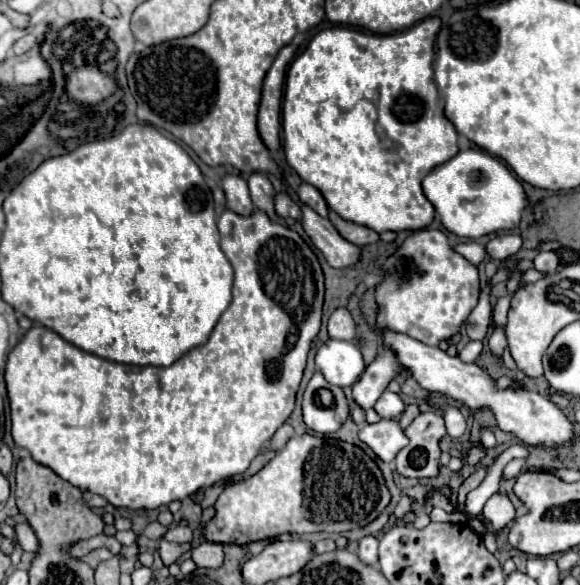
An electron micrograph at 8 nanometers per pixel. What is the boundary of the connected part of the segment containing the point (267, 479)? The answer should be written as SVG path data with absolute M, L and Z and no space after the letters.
M311 434L293 436L287 446L273 456L257 474L243 482L229 484L215 502L217 514L205 528L205 538L219 544L249 544L265 540L283 532L309 534L309 532L349 532L369 526L391 502L391 492L385 484L383 472L377 462L369 458L363 448Z

